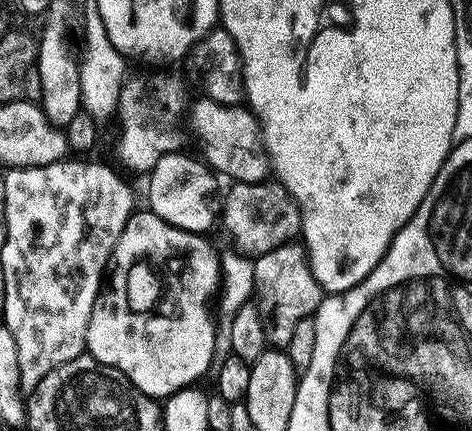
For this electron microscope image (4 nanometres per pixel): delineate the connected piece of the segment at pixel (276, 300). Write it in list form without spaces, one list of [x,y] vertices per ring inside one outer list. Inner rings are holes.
[[[287,244],[272,252],[264,252],[257,255],[253,263],[253,297],[262,316],[266,341],[271,347],[285,348],[292,340],[292,332],[296,332],[296,324],[305,318],[313,319],[318,311],[324,297],[322,285],[310,271],[305,249],[298,244]]]

